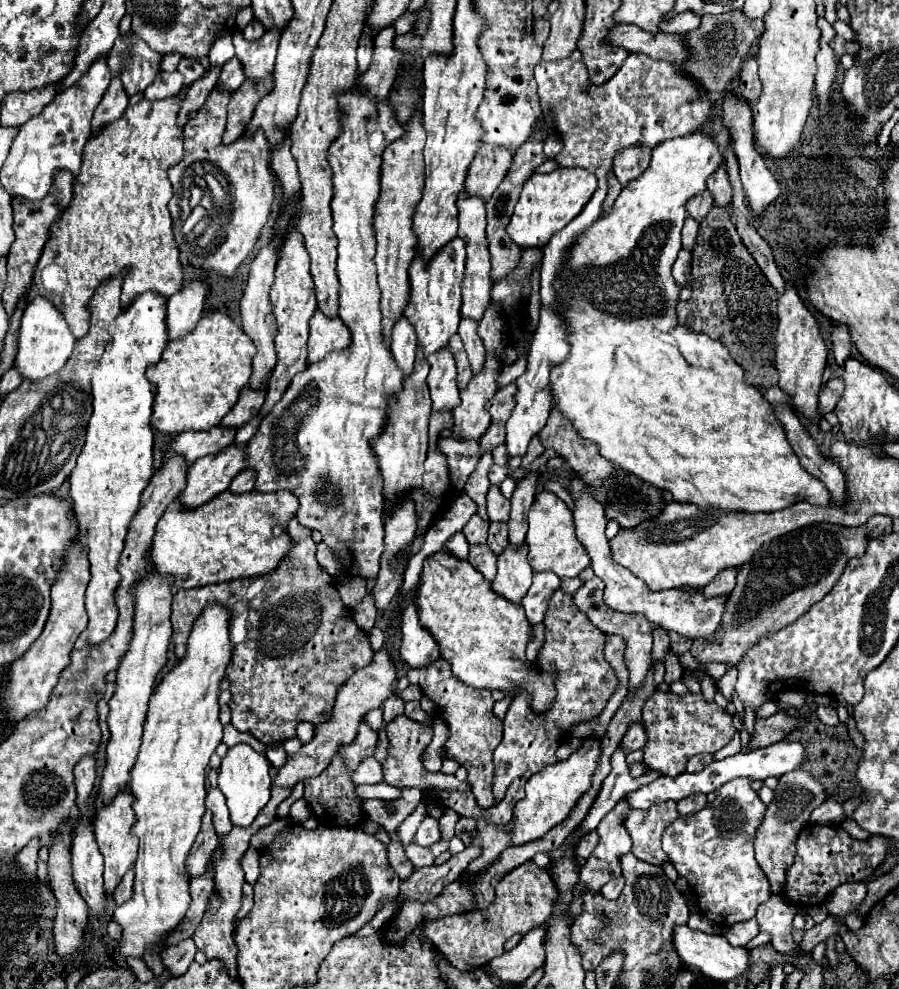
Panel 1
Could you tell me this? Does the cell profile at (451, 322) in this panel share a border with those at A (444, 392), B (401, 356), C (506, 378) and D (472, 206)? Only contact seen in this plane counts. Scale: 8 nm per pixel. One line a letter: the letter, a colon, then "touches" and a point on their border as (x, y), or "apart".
A: touches (436, 350)
B: touches (413, 327)
C: apart
D: touches (464, 272)

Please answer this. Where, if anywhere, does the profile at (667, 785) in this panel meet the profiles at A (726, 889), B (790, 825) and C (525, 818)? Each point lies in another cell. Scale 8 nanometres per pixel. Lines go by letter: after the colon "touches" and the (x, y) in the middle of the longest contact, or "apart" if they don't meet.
A: touches (728, 782)
B: touches (789, 771)
C: apart

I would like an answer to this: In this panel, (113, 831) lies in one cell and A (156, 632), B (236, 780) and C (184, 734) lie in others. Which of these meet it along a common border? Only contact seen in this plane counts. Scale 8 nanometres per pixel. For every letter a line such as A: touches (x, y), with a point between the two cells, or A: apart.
A: touches (115, 795)
B: apart
C: touches (134, 823)

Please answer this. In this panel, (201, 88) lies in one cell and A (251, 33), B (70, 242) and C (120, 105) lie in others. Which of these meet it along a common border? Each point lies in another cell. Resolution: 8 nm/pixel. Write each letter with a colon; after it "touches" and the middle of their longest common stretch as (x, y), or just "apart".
A: apart
B: touches (178, 114)
C: apart

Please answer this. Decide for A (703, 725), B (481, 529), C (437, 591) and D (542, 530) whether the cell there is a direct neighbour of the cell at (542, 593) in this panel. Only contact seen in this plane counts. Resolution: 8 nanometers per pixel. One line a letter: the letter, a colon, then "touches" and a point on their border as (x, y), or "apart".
A: apart
B: apart
C: touches (525, 615)
D: touches (548, 570)

